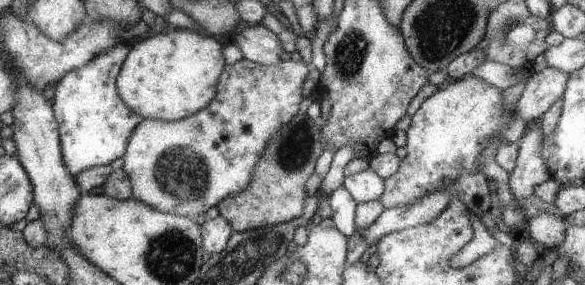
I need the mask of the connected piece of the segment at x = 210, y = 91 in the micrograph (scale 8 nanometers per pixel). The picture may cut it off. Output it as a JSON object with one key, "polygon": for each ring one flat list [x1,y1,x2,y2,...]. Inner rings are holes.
{"polygon":[[171,29,131,45,121,73,117,93,125,105,143,119,181,121,205,109,217,95,217,81,223,69,221,45,203,33]]}

